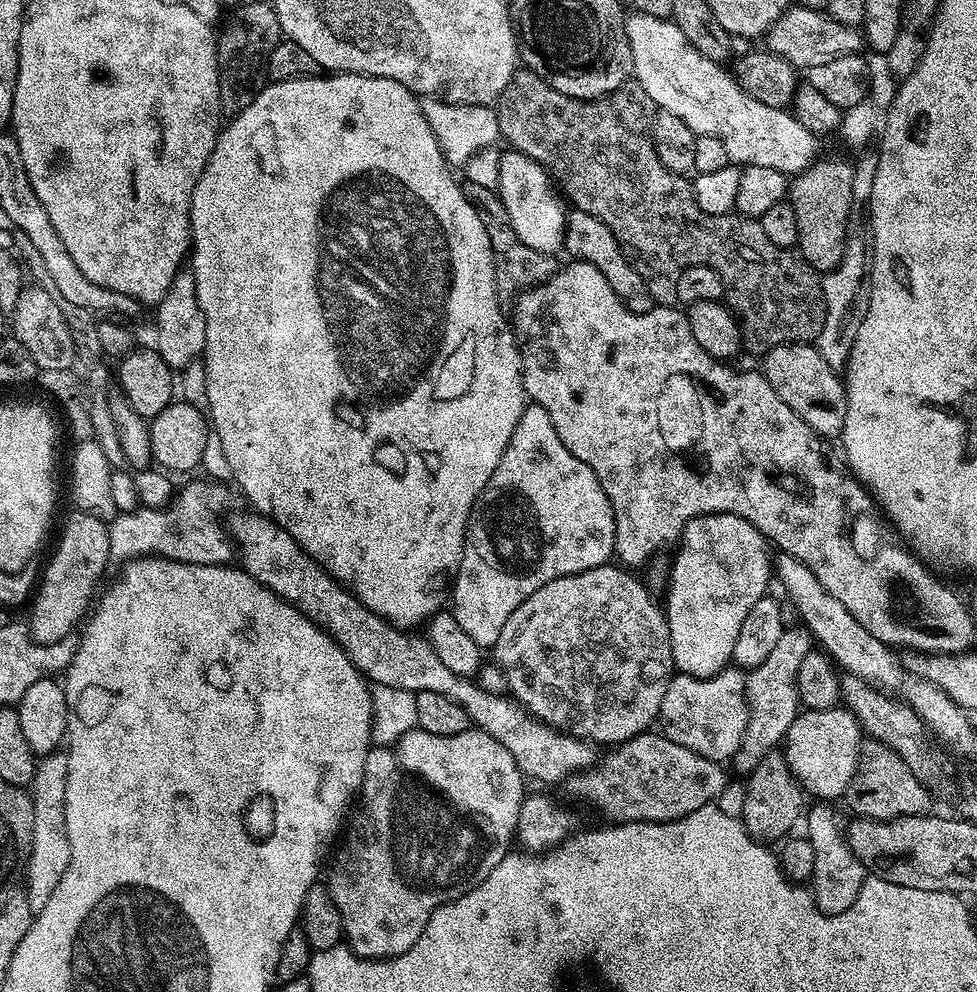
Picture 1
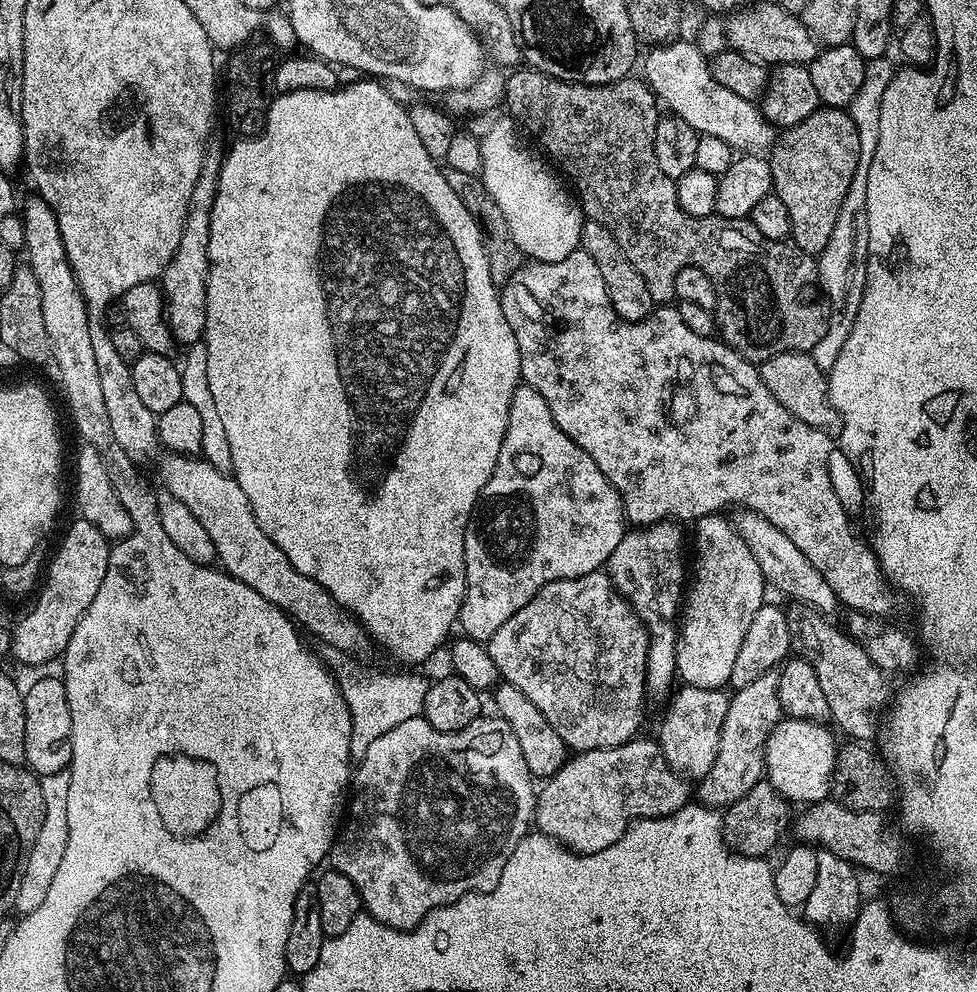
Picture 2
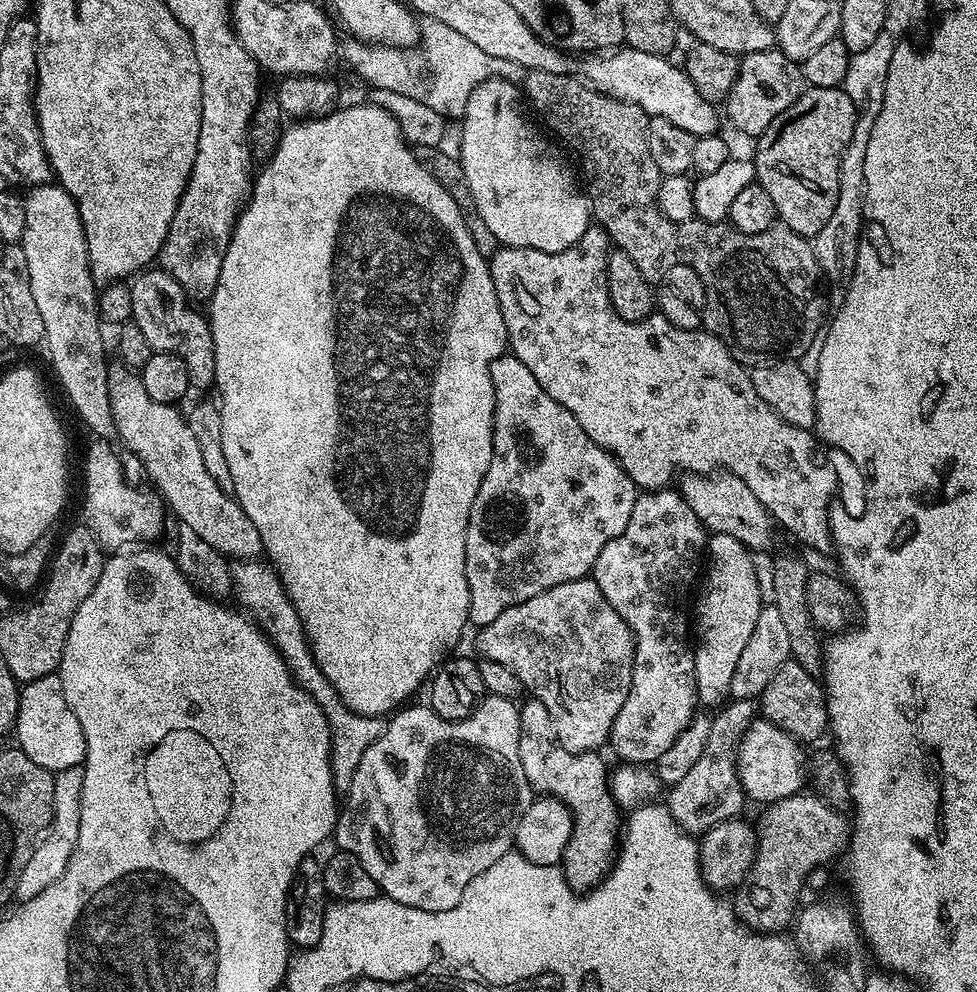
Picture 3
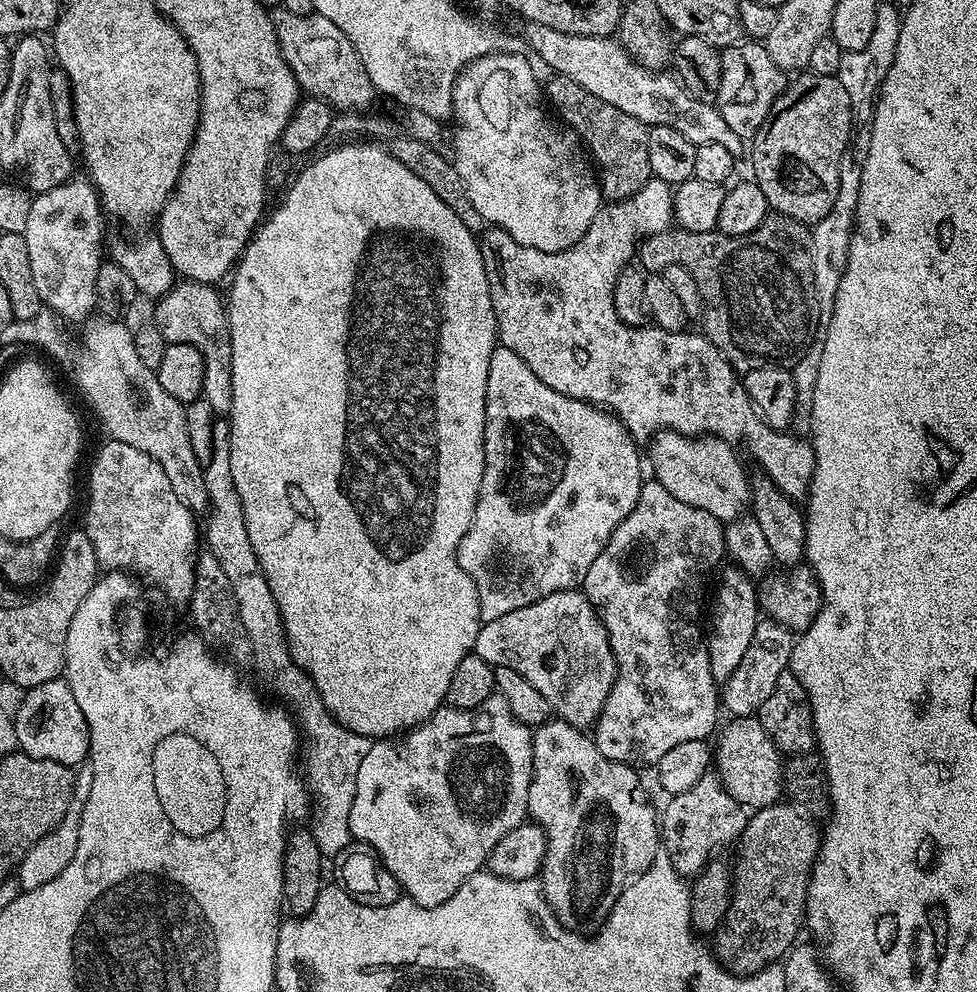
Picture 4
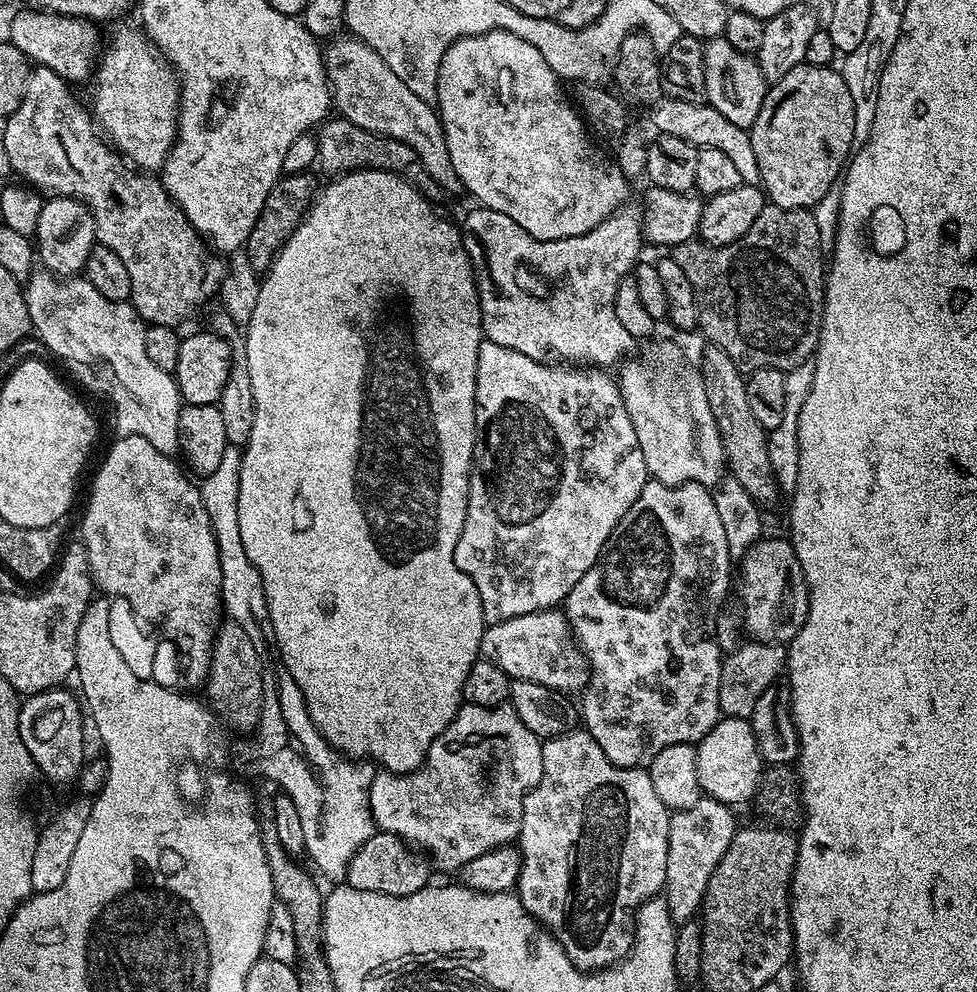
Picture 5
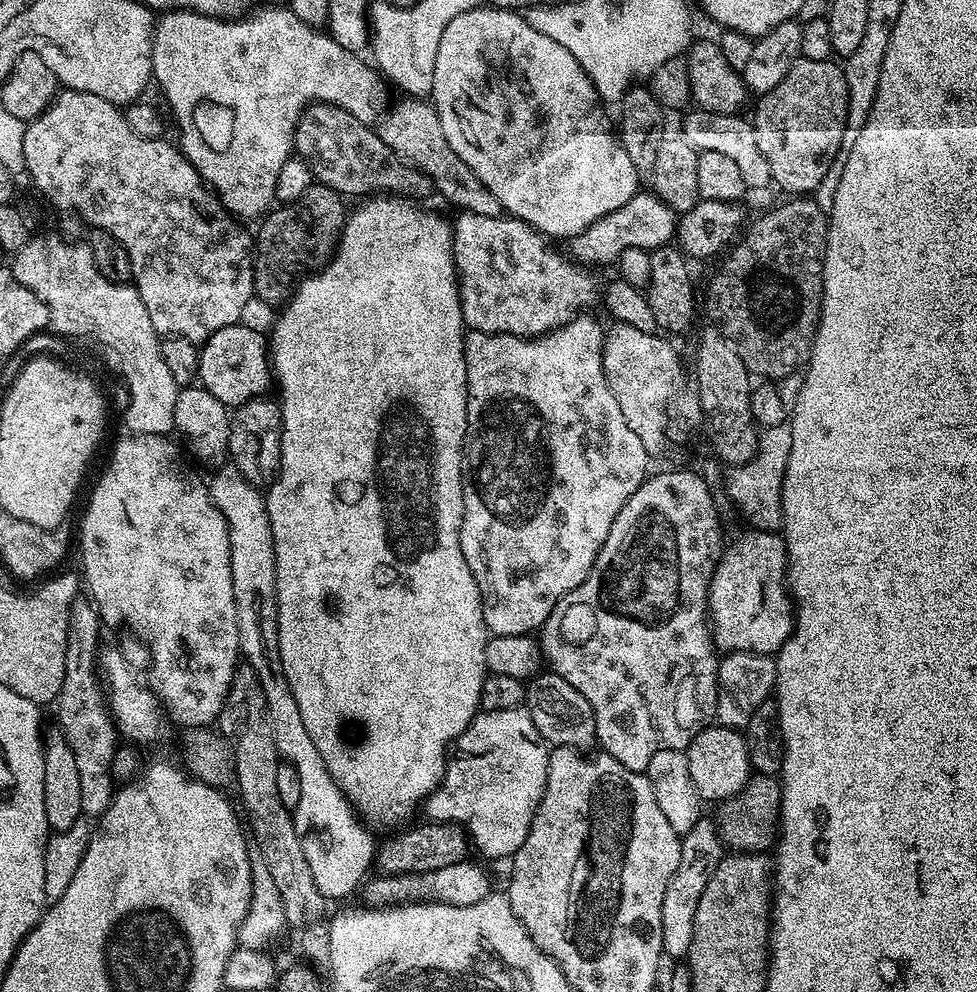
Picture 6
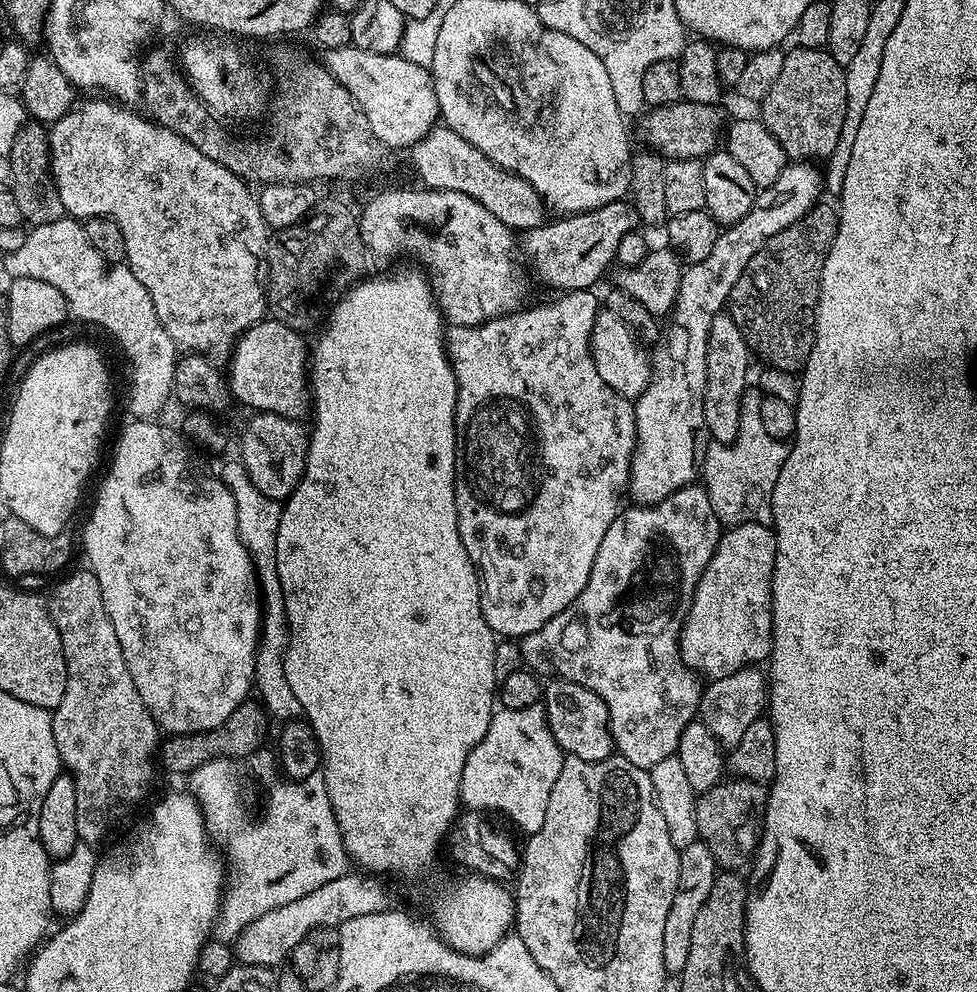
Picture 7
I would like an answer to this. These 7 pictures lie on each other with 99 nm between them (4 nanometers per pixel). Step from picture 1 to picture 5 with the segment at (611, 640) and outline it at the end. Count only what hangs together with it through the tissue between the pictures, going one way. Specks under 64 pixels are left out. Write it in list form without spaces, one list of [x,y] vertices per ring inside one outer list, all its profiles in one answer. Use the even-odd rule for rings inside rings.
[[[560,610],[518,614],[518,618],[487,625],[482,634],[480,656],[494,662],[512,680],[538,682],[555,692],[580,694],[588,686],[589,662]]]

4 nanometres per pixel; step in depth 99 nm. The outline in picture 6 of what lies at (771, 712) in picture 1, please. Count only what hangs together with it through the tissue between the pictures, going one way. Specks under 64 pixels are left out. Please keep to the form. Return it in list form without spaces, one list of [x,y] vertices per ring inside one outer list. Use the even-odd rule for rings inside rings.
[[[702,818],[694,830],[683,833],[678,870],[674,870],[674,878],[670,878],[670,886],[666,886],[666,895],[662,897],[662,946],[665,957],[687,957],[690,942],[694,942],[694,910],[698,910],[698,898],[702,898],[702,890],[706,890],[706,882],[710,882],[710,874],[714,874],[721,855],[722,845],[711,819]]]

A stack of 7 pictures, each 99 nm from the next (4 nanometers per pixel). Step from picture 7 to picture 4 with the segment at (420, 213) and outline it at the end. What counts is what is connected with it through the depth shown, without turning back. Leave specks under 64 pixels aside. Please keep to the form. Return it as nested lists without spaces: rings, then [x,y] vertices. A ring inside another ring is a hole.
[[[652,176],[634,195],[625,196],[622,200],[608,202],[601,206],[598,214],[594,214],[594,222],[590,222],[590,230],[586,230],[584,237],[578,242],[574,242],[574,246],[561,252],[534,250],[530,246],[522,246],[518,242],[514,242],[514,238],[510,238],[510,234],[506,234],[506,230],[495,226],[485,227],[484,231],[479,233],[478,239],[482,250],[482,262],[486,266],[486,278],[490,282],[490,298],[494,306],[496,334],[499,343],[503,347],[514,350],[514,354],[518,354],[518,358],[522,358],[522,362],[526,362],[526,366],[530,366],[530,370],[534,370],[534,374],[538,374],[538,378],[542,378],[542,382],[546,382],[546,386],[558,390],[558,394],[566,394],[570,398],[584,400],[587,404],[595,404],[597,408],[603,408],[611,412],[613,416],[618,417],[623,422],[624,428],[632,435],[632,439],[637,442],[651,441],[657,432],[665,430],[681,432],[684,436],[716,436],[719,440],[724,440],[733,446],[740,446],[744,440],[749,454],[760,463],[759,471],[770,477],[782,490],[782,494],[788,496],[789,500],[793,502],[803,501],[807,497],[808,487],[812,481],[814,466],[816,465],[816,455],[811,443],[807,439],[797,438],[791,431],[774,429],[761,418],[756,407],[752,404],[752,399],[746,394],[743,379],[738,378],[738,373],[733,368],[732,363],[708,341],[707,336],[703,334],[691,336],[691,331],[688,330],[667,332],[655,326],[632,328],[626,322],[622,322],[622,318],[618,318],[618,314],[614,310],[614,282],[618,282],[618,274],[622,274],[622,270],[633,263],[640,241],[645,236],[667,232],[669,228],[673,227],[673,191],[673,185],[662,182],[662,178]]]

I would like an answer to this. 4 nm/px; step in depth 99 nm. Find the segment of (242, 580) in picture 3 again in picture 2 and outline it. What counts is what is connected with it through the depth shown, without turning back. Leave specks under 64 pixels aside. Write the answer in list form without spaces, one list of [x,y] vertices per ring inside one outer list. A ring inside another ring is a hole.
[[[344,654],[339,657],[340,672],[335,673],[336,685],[350,710],[350,754],[353,761],[366,758],[370,742],[382,738],[382,734],[394,730],[401,722],[410,722],[410,718],[421,715],[426,702],[426,690],[429,677],[424,677],[420,670],[400,670],[404,672],[379,672],[376,668],[367,668],[359,664],[359,659]]]

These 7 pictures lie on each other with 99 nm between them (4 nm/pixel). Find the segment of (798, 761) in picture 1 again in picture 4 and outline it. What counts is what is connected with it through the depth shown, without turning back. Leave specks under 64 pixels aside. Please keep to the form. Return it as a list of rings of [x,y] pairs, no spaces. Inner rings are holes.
[[[759,715],[737,716],[729,721],[715,737],[715,775],[719,776],[724,789],[749,810],[777,803],[781,799],[784,782],[782,753],[774,746],[770,734],[766,734]]]

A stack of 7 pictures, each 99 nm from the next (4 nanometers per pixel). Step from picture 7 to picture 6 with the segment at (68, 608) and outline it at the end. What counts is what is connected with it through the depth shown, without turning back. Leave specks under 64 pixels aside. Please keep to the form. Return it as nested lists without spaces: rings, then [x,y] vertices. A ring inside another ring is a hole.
[[[77,598],[70,610],[70,626],[66,644],[66,678],[58,697],[60,725],[65,742],[74,750],[78,762],[78,778],[82,778],[82,813],[88,818],[99,818],[112,805],[114,780],[111,759],[118,745],[116,721],[108,710],[106,692],[98,675],[98,653],[101,651],[102,621],[96,605],[88,598]]]

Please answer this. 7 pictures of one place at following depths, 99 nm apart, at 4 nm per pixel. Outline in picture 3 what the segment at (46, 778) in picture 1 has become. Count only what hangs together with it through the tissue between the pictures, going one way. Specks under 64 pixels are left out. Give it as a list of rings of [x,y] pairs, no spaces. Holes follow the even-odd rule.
[[[70,766],[70,770],[55,773],[52,825],[48,827],[40,843],[36,845],[34,854],[30,854],[30,862],[26,862],[22,875],[18,877],[15,894],[17,901],[23,902],[30,898],[38,898],[38,894],[42,894],[42,890],[54,886],[54,882],[58,882],[58,878],[62,878],[62,874],[66,874],[70,854],[74,854],[74,846],[78,842],[83,777],[84,770],[81,766]]]

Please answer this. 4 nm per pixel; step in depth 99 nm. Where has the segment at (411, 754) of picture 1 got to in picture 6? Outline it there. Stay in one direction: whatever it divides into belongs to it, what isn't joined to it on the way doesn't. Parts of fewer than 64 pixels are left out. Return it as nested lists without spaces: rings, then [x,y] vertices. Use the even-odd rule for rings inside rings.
[[[527,707],[510,710],[483,710],[466,726],[466,730],[451,745],[448,762],[444,766],[444,778],[422,805],[427,819],[442,824],[458,824],[465,829],[471,843],[484,856],[492,860],[511,858],[526,842],[534,814],[546,790],[548,777],[548,753],[550,745],[538,734],[534,718],[530,718]]]

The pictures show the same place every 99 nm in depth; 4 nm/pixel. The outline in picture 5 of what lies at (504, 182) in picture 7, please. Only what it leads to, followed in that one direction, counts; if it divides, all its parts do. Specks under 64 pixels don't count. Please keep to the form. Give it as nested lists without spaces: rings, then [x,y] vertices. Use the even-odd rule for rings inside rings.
[[[344,35],[333,39],[329,43],[333,44],[329,48],[325,47],[322,52],[324,72],[328,75],[328,87],[335,111],[340,111],[337,113],[343,119],[354,122],[354,126],[362,126],[362,130],[406,142],[406,146],[418,154],[422,166],[430,170],[434,182],[444,187],[445,193],[459,193],[462,185],[450,162],[439,111],[431,103],[412,94],[409,87],[393,70],[387,68],[386,62],[371,46],[351,35]]]

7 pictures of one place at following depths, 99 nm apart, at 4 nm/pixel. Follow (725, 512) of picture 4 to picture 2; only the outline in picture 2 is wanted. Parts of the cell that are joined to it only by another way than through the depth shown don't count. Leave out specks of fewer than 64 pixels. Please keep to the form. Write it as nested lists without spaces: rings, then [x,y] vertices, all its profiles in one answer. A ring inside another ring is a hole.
[[[749,508],[733,511],[730,519],[736,531],[740,533],[742,542],[750,546],[750,554],[754,554],[758,570],[762,570],[765,581],[771,587],[773,584],[778,591],[793,596],[793,601],[808,604],[818,612],[832,614],[832,611],[838,608],[836,595],[834,590],[830,590],[830,586],[826,586],[826,578],[822,578],[822,574],[818,574],[818,570],[814,570],[810,562],[806,562],[806,554],[802,554],[802,550],[798,550],[798,546],[794,546],[794,542],[790,542],[790,538],[786,538],[786,534],[778,530],[778,526],[774,526],[774,522]]]

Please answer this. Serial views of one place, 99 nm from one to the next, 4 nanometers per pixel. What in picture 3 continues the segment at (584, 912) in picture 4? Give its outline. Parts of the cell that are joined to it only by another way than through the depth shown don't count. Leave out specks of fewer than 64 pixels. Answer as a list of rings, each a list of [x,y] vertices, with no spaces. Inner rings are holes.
[[[531,698],[519,705],[520,737],[518,738],[518,758],[522,758],[522,770],[526,770],[526,782],[530,782],[533,793],[542,796],[553,796],[562,801],[572,815],[572,833],[570,842],[564,851],[562,867],[564,877],[570,887],[577,890],[595,888],[608,875],[618,851],[618,841],[622,836],[622,815],[610,787],[610,768],[604,765],[599,751],[571,752],[556,740],[556,732],[548,721],[548,711],[542,702]]]

